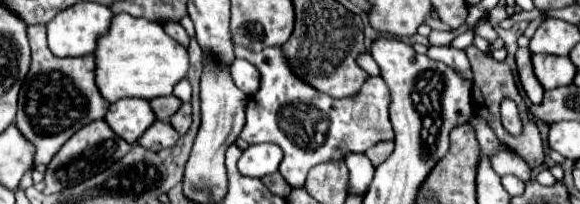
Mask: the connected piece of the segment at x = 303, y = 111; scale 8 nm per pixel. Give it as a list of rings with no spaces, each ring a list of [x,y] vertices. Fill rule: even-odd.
[[[234,44],[234,56],[248,60],[262,74],[260,90],[248,100],[246,126],[240,138],[248,144],[270,142],[280,146],[284,152],[280,174],[292,188],[304,186],[308,170],[316,164],[340,160],[350,152],[364,154],[370,146],[382,140],[394,140],[394,128],[390,122],[390,92],[380,76],[370,76],[356,96],[338,100],[316,92],[306,82],[296,78],[280,46],[252,52]],[[324,116],[328,122],[324,122]]]

